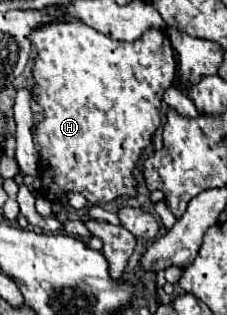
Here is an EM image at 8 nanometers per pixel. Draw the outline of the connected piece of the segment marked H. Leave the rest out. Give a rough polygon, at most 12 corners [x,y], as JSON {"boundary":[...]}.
{"boundary":[[35,29],[41,195],[135,197],[169,35]]}

